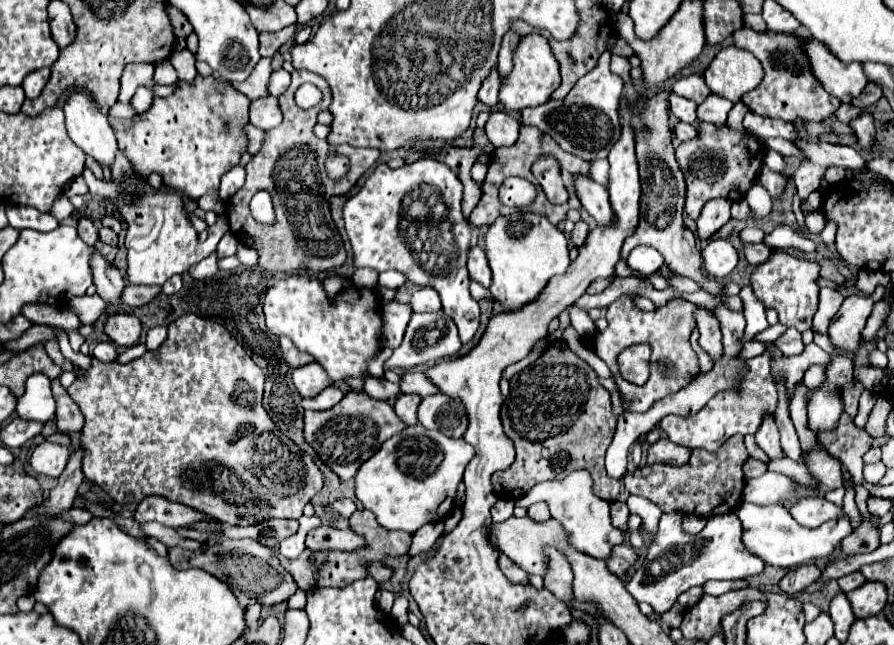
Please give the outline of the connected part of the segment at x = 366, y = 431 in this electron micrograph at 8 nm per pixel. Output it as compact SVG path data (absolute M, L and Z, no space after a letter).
M348 392L332 410L306 410L304 414L304 436L308 444L318 452L320 460L342 480L354 478L358 468L372 454L376 454L376 450L388 438L392 438L396 432L402 432L404 428L406 424L396 416L394 408L386 400L374 400L364 392Z

